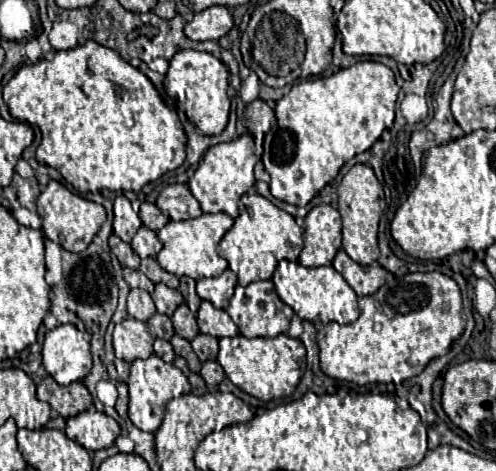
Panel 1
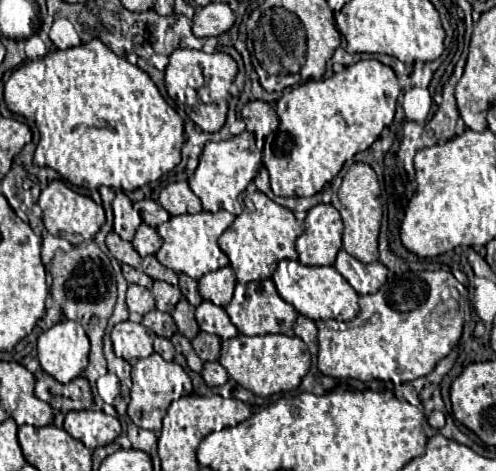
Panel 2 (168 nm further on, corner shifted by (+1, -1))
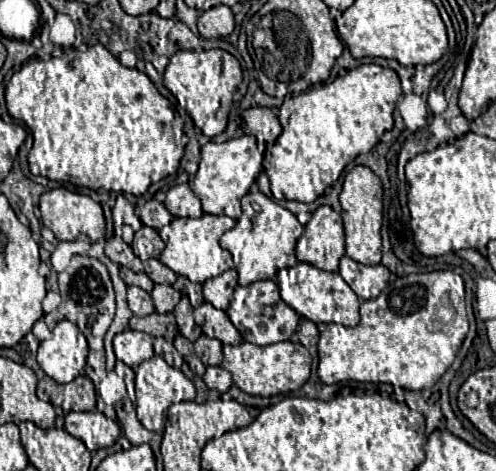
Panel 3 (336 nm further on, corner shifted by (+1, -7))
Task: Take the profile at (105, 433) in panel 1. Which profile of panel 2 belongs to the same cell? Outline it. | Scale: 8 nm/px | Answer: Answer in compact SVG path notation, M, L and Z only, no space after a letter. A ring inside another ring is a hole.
M85 409L67 413L65 431L93 451L97 447L109 445L121 433L121 423L103 411Z

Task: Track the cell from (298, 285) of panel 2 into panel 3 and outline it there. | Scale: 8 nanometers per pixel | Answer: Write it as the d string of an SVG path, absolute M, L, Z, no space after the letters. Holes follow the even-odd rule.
M297 263L291 269L277 271L275 283L279 285L281 299L301 317L313 323L341 323L347 327L355 327L359 323L359 297L351 291L339 273L329 273L309 263Z

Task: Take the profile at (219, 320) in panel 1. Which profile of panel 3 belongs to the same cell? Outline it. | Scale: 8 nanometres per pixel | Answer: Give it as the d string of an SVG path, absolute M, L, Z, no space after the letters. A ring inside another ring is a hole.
M203 303L201 307L197 307L193 311L193 317L207 337L219 339L221 343L229 343L229 345L235 345L241 341L241 333L233 327L227 313L211 307L211 303Z

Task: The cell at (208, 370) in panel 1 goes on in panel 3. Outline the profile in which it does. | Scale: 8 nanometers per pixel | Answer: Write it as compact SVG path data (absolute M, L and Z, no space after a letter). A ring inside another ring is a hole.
M207 367L207 373L203 375L203 381L209 389L217 389L221 393L229 391L231 387L231 373L223 367Z

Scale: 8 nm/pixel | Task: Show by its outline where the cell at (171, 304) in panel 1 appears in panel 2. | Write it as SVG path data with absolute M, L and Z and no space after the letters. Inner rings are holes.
M155 281L151 293L153 293L155 303L157 303L155 307L157 307L159 311L165 311L165 313L171 313L171 311L175 309L177 301L181 299L179 287L173 287L173 285L165 283L165 281Z

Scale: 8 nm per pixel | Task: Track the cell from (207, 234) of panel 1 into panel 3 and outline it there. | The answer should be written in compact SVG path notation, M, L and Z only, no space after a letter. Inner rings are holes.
M201 215L199 219L183 219L175 217L169 225L159 231L159 235L165 241L165 251L161 253L159 261L165 263L169 269L173 269L177 275L187 277L191 283L205 283L211 277L221 275L223 271L233 267L233 257L227 249L219 245L219 239L225 231L229 231L235 225L235 221L227 215Z

